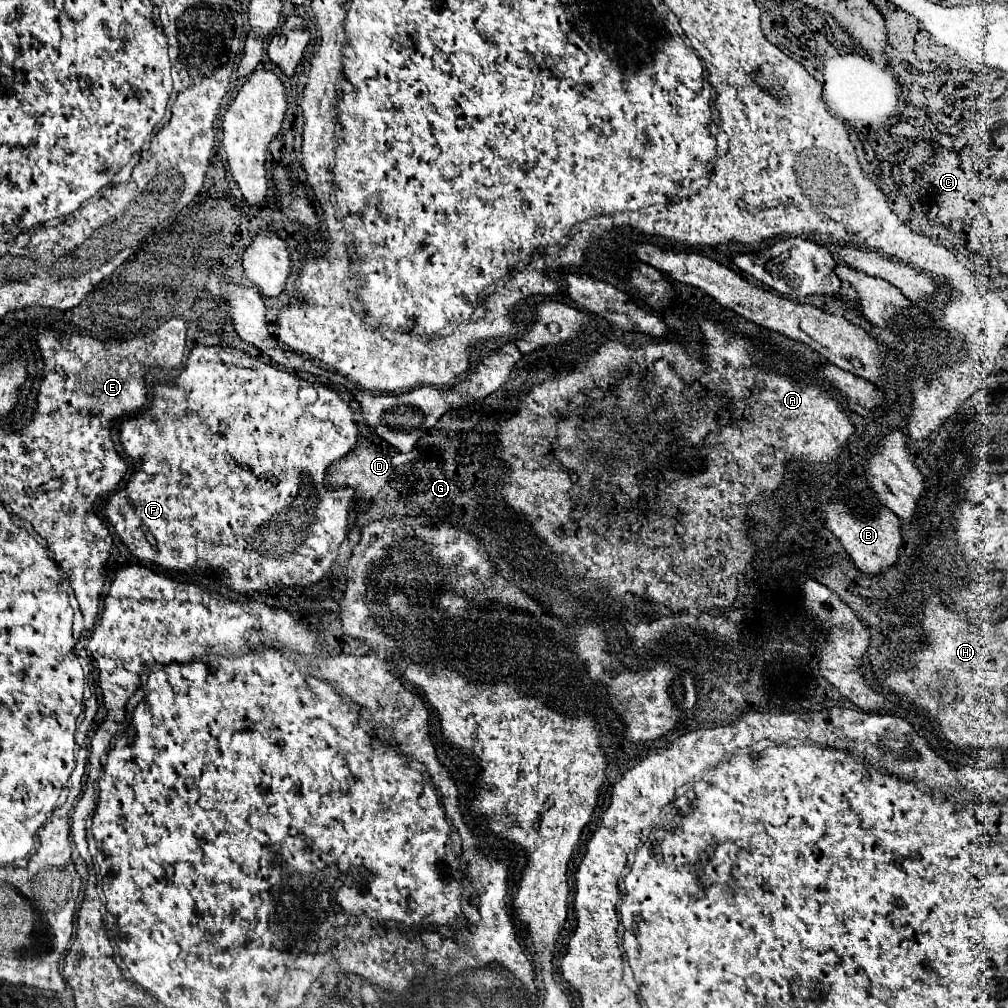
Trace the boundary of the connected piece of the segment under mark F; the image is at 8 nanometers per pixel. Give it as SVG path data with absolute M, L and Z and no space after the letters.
M194 347L194 359L192 359L192 385L194 389L186 389L188 393L188 409L182 407L182 389L180 389L180 375L174 381L174 385L160 385L156 383L156 397L150 403L150 407L132 419L126 419L122 423L120 441L124 445L124 453L134 459L132 475L124 489L116 491L102 507L102 513L112 523L118 537L128 545L130 553L142 561L156 563L164 567L166 571L186 571L196 565L208 565L212 571L222 571L214 575L205 570L205 575L191 576L192 583L211 587L219 590L220 585L230 587L234 591L264 591L272 585L310 585L314 581L320 581L322 575L328 571L332 561L338 555L338 545L346 537L346 525L348 525L348 509L354 499L354 489L328 489L324 487L324 473L330 463L344 457L358 441L358 427L354 421L354 415L348 407L348 403L338 395L336 391L320 385L310 383L306 379L300 379L296 375L290 375L288 371L280 371L272 365L262 363L256 357L248 357L232 347Z

